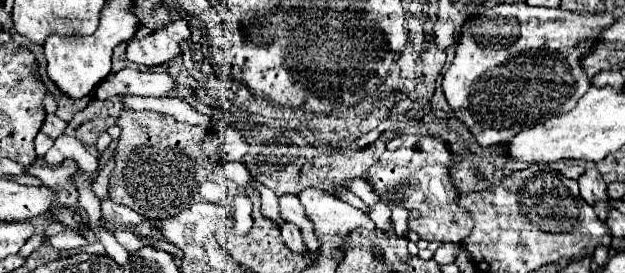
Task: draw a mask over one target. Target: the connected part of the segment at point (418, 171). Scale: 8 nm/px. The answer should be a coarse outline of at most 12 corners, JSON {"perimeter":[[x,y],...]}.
{"perimeter":[[398,136],[366,180],[426,242],[474,226],[442,138]]}

